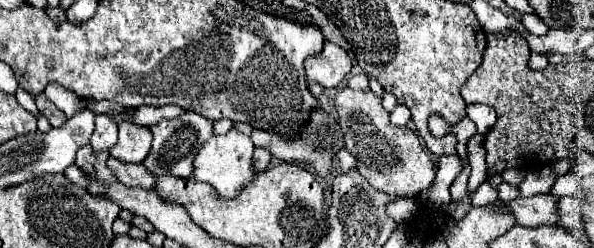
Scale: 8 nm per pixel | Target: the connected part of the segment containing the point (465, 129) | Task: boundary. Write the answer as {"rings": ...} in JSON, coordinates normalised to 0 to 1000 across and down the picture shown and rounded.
{"rings":[[[781,472],[771,504],[768,504],[768,520],[761,520],[768,544],[771,544],[771,625],[785,649],[785,569],[801,536],[801,504],[798,504],[798,488],[791,488],[788,472]]]}

